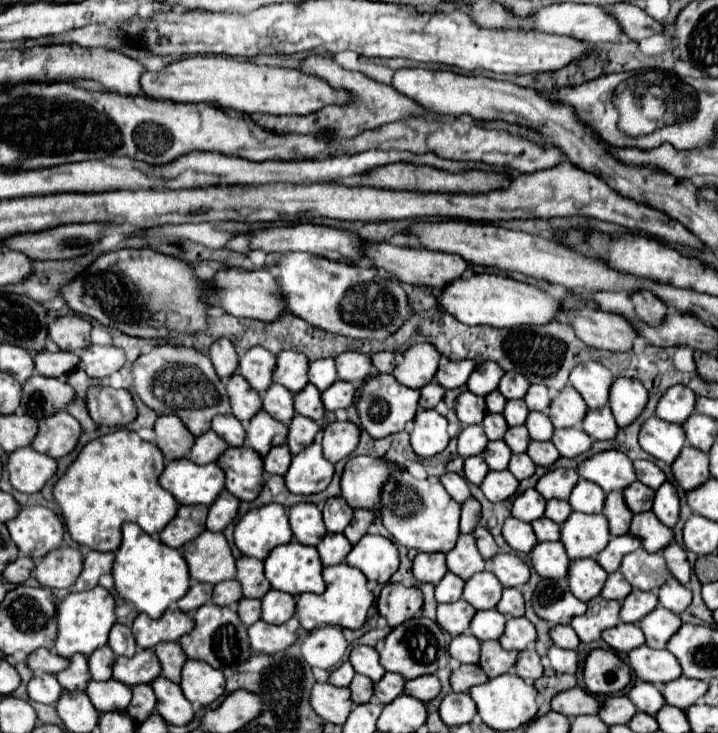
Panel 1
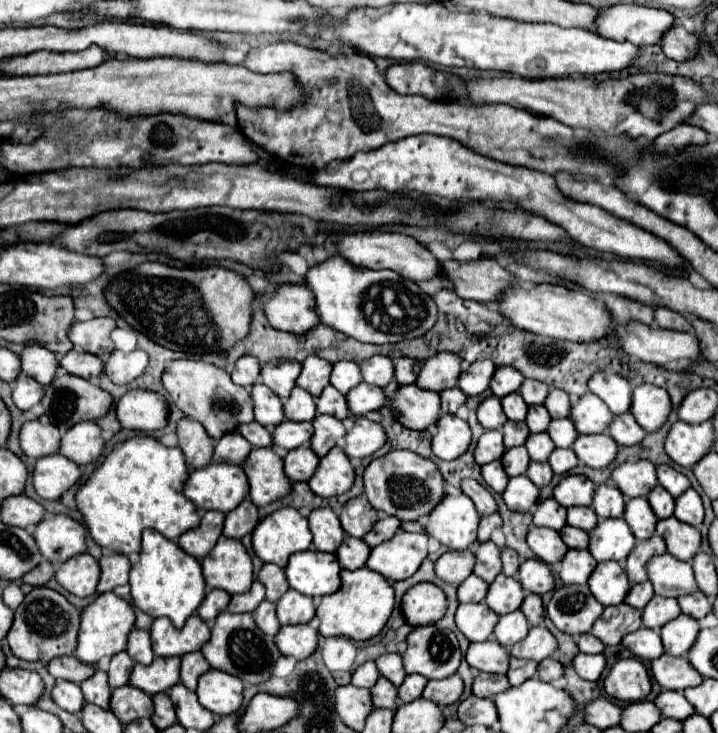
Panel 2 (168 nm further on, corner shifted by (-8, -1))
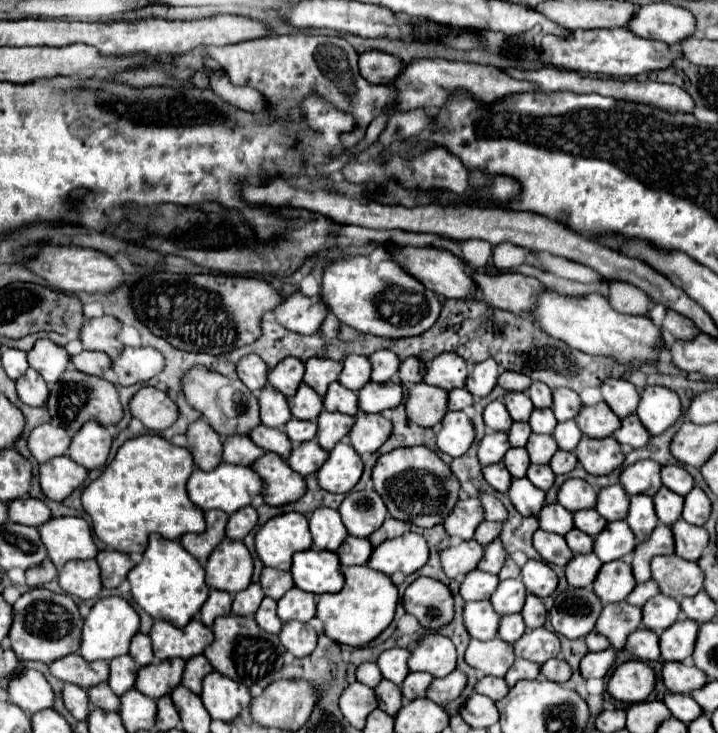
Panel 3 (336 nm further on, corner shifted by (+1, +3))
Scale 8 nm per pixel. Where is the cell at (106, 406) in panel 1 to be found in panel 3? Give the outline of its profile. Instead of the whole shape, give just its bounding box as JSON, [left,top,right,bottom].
[128,386,178,432]

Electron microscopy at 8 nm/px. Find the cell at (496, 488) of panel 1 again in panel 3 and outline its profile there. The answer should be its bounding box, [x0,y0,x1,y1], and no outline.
[508,478,544,516]

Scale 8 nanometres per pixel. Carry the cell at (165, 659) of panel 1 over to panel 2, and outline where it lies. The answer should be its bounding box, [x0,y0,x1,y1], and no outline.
[181,652,211,690]

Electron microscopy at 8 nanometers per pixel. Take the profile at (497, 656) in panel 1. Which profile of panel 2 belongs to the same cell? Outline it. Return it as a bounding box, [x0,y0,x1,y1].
[507,658,537,686]

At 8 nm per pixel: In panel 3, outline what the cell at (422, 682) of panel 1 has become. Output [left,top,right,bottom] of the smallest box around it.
[426,670,466,706]

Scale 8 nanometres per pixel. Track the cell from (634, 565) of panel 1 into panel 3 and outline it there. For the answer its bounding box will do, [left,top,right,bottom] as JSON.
[650,554,702,600]

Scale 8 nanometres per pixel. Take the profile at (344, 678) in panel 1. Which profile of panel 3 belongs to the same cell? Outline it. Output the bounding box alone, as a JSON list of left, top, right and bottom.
[356,662,382,688]

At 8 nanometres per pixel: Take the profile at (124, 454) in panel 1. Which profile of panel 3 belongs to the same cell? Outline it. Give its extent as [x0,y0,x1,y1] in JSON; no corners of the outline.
[82,434,206,554]

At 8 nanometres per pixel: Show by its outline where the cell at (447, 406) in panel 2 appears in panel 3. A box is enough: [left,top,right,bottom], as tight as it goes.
[448,388,472,410]

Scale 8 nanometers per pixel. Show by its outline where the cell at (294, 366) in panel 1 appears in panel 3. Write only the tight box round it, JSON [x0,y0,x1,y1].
[304,358,342,396]

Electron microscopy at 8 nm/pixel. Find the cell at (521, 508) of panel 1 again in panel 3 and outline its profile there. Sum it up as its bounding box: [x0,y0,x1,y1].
[538,502,574,536]

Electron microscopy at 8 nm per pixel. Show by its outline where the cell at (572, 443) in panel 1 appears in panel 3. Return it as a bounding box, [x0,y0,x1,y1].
[574,438,624,474]

